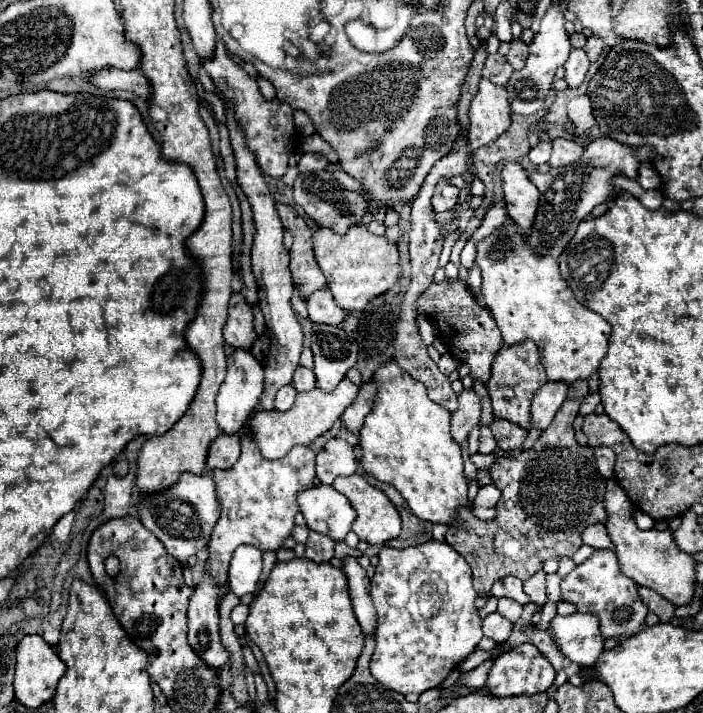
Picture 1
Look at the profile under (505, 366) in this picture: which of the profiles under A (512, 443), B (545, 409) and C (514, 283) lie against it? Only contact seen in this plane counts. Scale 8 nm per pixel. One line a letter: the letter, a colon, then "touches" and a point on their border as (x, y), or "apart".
A: touches (512, 422)
B: touches (531, 401)
C: touches (538, 351)

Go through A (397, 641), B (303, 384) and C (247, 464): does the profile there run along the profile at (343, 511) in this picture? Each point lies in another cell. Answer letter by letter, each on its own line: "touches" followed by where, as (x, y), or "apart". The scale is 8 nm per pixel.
A: apart
B: apart
C: touches (297, 499)

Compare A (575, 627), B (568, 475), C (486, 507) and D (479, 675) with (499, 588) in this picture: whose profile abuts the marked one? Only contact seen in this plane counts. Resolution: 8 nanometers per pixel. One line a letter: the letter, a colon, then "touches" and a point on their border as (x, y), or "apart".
A: apart
B: touches (505, 577)
C: apart
D: apart

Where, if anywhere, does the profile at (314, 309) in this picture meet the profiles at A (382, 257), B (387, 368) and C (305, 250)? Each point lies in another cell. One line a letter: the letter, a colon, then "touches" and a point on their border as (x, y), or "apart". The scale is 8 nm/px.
A: touches (335, 301)
B: apart
C: touches (315, 291)

